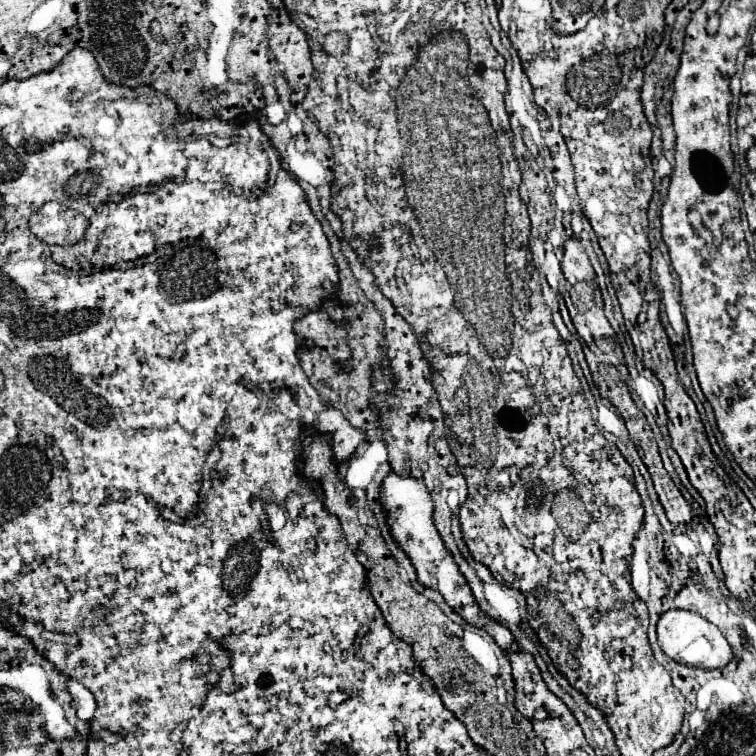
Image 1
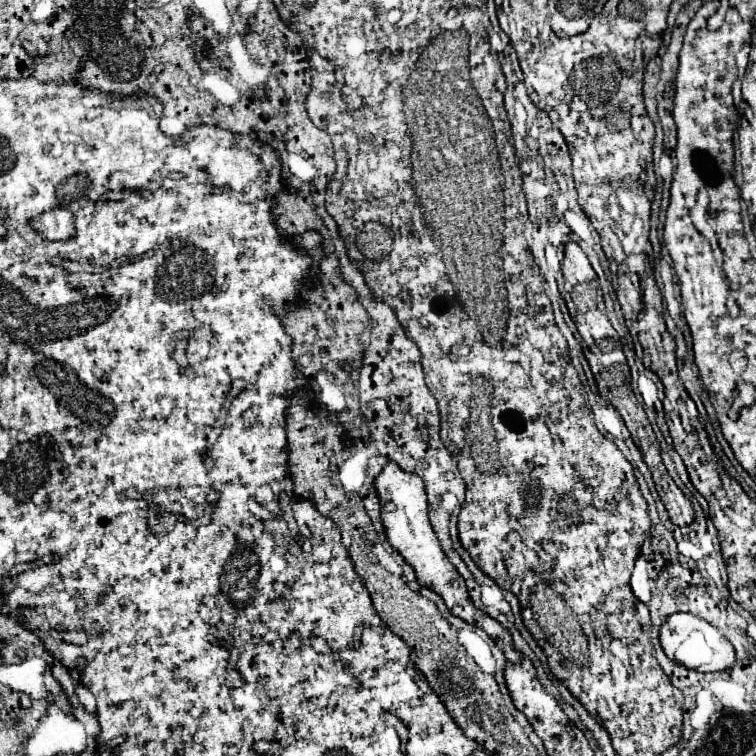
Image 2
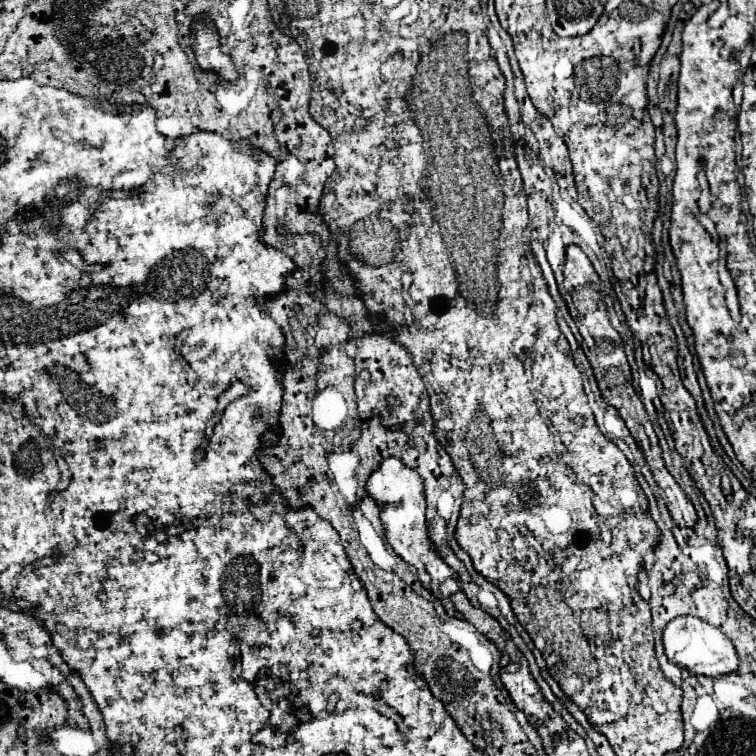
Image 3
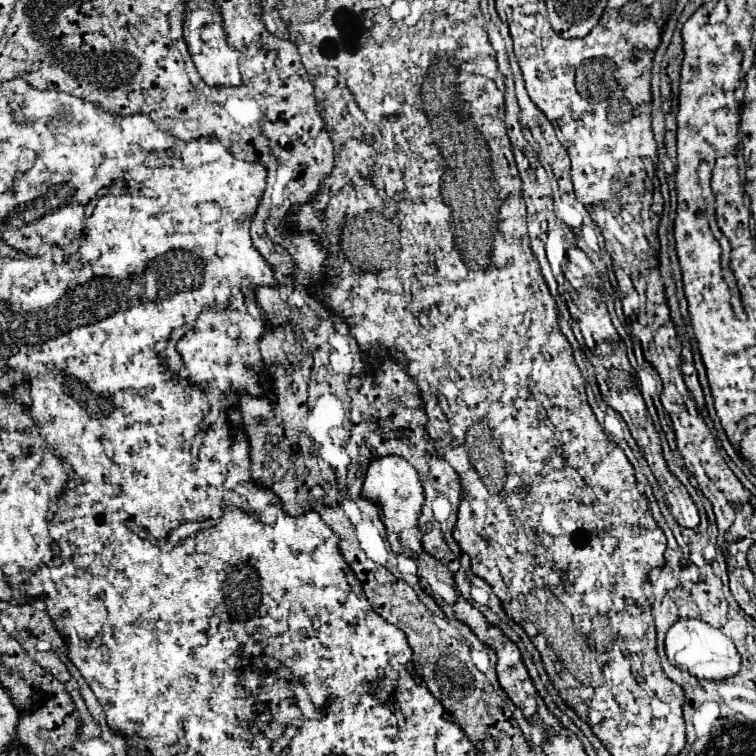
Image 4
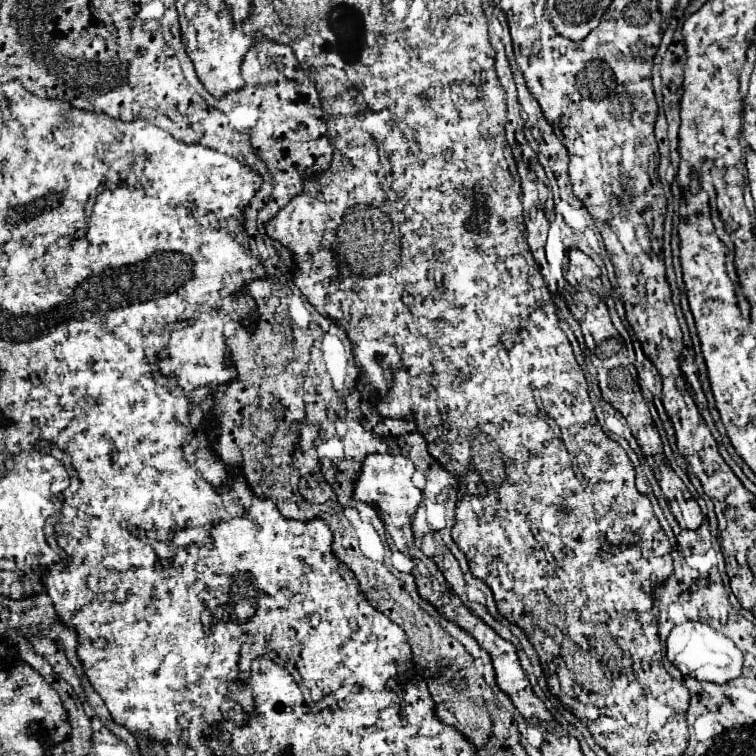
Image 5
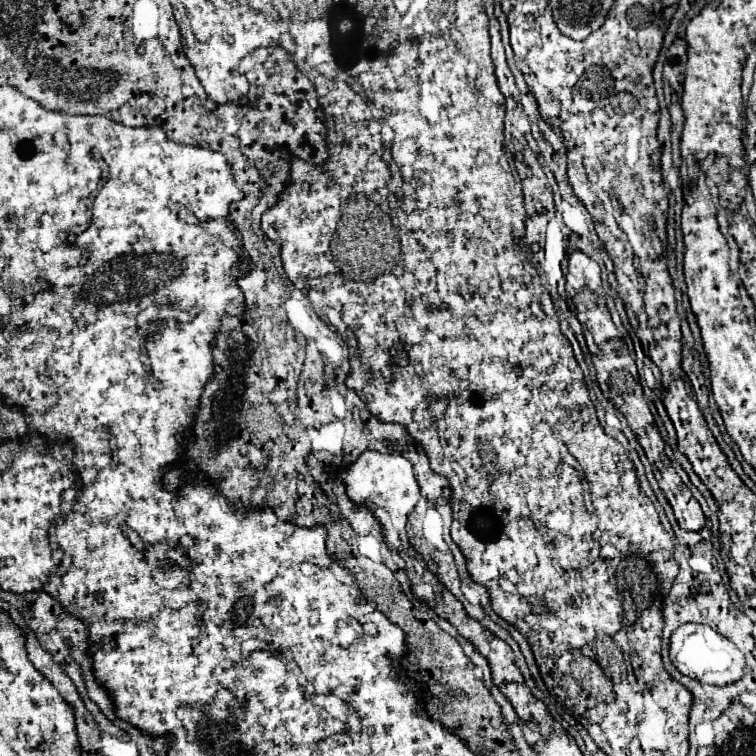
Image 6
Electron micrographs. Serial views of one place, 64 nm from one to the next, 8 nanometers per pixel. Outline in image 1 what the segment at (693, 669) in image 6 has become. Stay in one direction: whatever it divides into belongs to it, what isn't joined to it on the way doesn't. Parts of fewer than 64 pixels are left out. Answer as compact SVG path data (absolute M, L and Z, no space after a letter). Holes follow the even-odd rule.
M670 610L660 616L658 644L668 658L672 658L684 666L714 670L714 668L726 666L732 660L732 646L722 636L722 632L714 624L704 620L700 614L688 612L688 610Z

